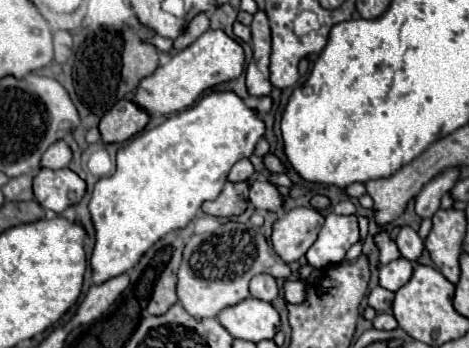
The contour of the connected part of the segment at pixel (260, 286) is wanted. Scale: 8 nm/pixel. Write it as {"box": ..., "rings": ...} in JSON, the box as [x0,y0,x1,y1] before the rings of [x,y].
{"box":[249,273,279,301],"rings":[[[267,273],[255,275],[251,279],[251,283],[249,283],[249,291],[251,291],[253,297],[257,297],[261,301],[273,301],[277,297],[277,293],[279,293],[275,279],[271,275],[267,275]]]}

